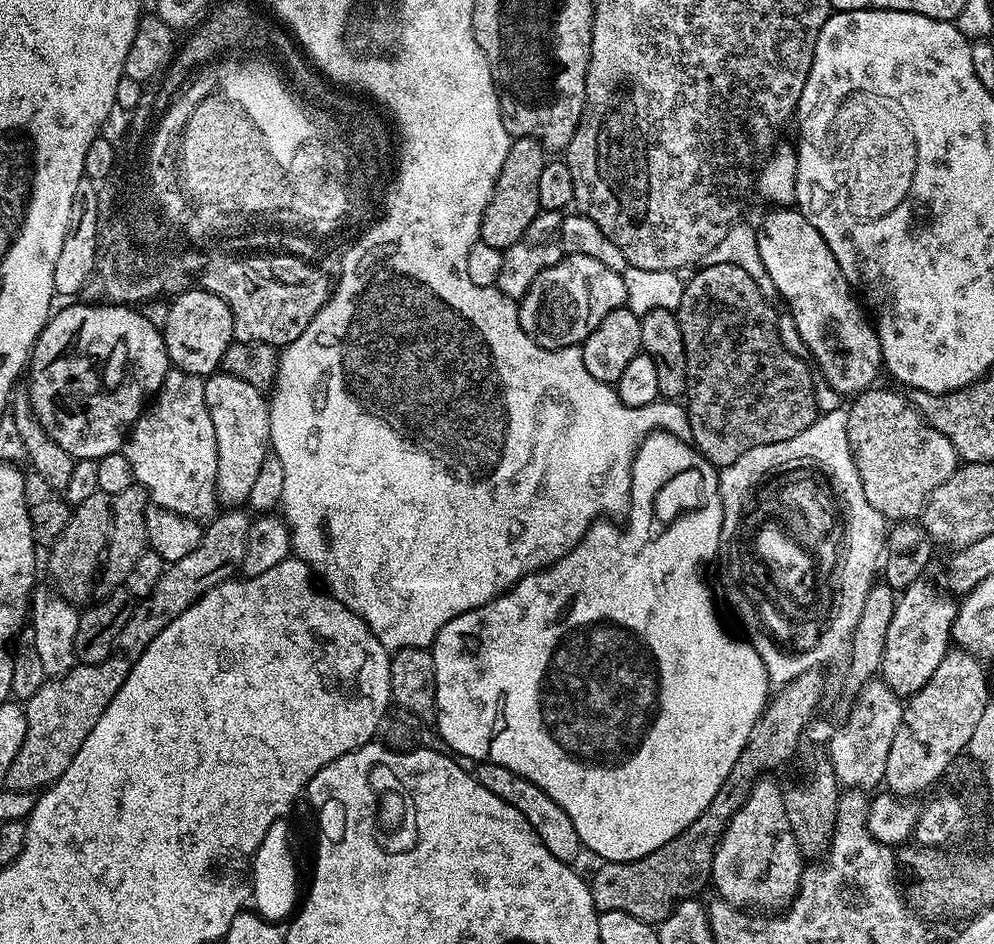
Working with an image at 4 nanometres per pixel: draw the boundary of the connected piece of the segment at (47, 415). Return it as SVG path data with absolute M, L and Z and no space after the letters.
M103 303L96 305L72 304L69 308L62 309L60 313L57 311L45 324L43 330L40 331L40 336L36 339L36 345L32 347L30 353L30 363L26 368L26 378L27 376L29 378L26 391L28 397L32 400L32 412L35 414L36 420L46 430L46 434L50 434L50 438L54 438L54 442L58 442L58 446L62 446L62 450L66 450L70 455L75 456L77 460L94 459L98 461L106 454L121 451L125 440L129 439L133 424L145 409L146 401L155 397L156 393L159 392L162 382L170 370L168 351L164 345L162 332L146 320L143 311L123 304Z

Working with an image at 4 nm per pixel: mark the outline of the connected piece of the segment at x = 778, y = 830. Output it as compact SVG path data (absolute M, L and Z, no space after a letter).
M761 778L752 785L746 802L742 802L742 806L730 818L716 847L710 873L710 884L716 887L715 895L745 910L783 910L795 898L805 871L805 857L796 845L790 818L786 818L781 785L776 785L772 778Z

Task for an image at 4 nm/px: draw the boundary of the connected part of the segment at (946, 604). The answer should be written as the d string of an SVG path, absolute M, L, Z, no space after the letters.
M928 578L916 580L899 593L894 618L890 618L890 626L886 630L886 646L878 673L879 679L883 680L886 686L890 686L890 690L894 690L896 696L907 698L922 690L922 686L930 682L930 674L934 674L934 670L938 670L938 666L942 663L942 658L946 658L950 650L950 637L958 607L957 601L951 599L955 600L947 591L939 592Z

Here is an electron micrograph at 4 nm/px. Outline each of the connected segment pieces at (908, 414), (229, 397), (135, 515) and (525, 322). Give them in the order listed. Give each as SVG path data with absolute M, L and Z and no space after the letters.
M873 386L865 392L857 392L852 405L847 405L848 437L854 454L854 462L858 466L858 474L862 478L862 486L866 490L868 504L874 506L884 515L888 522L912 522L924 511L924 503L928 496L958 467L958 457L950 438L946 434L938 434L934 426L930 426L922 418L922 414L907 395L899 396L888 388Z
M213 374L204 382L206 390L206 406L210 410L210 422L214 422L214 438L218 442L218 500L221 505L236 510L248 504L248 495L257 481L258 470L270 455L270 414L269 401L265 393L250 386L250 382L242 382L242 378L234 378L227 374Z
M139 486L122 490L119 494L98 491L72 508L72 516L62 534L51 545L48 572L57 592L77 606L91 606L105 600L123 585L134 562L142 558L148 548L144 511L150 501Z
M568 254L530 282L530 290L518 301L520 325L539 348L575 348L583 345L610 310L627 303L626 282L621 273L602 266L598 258Z

